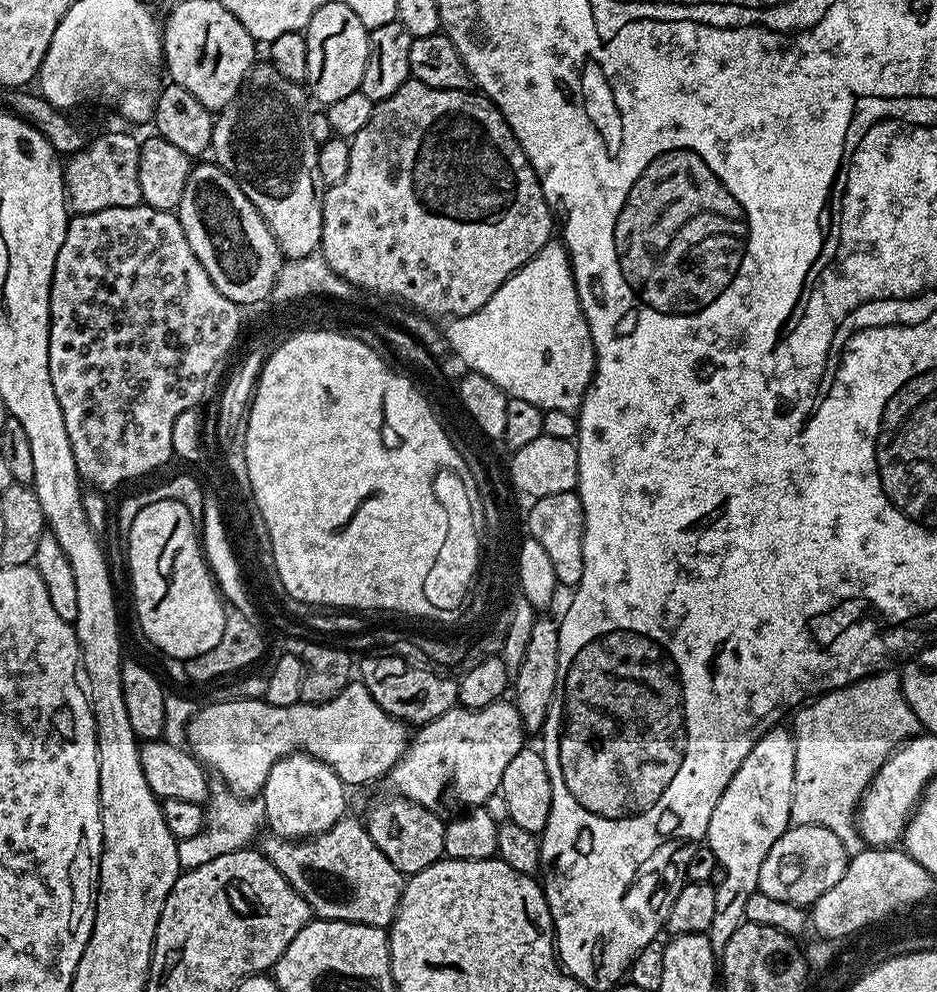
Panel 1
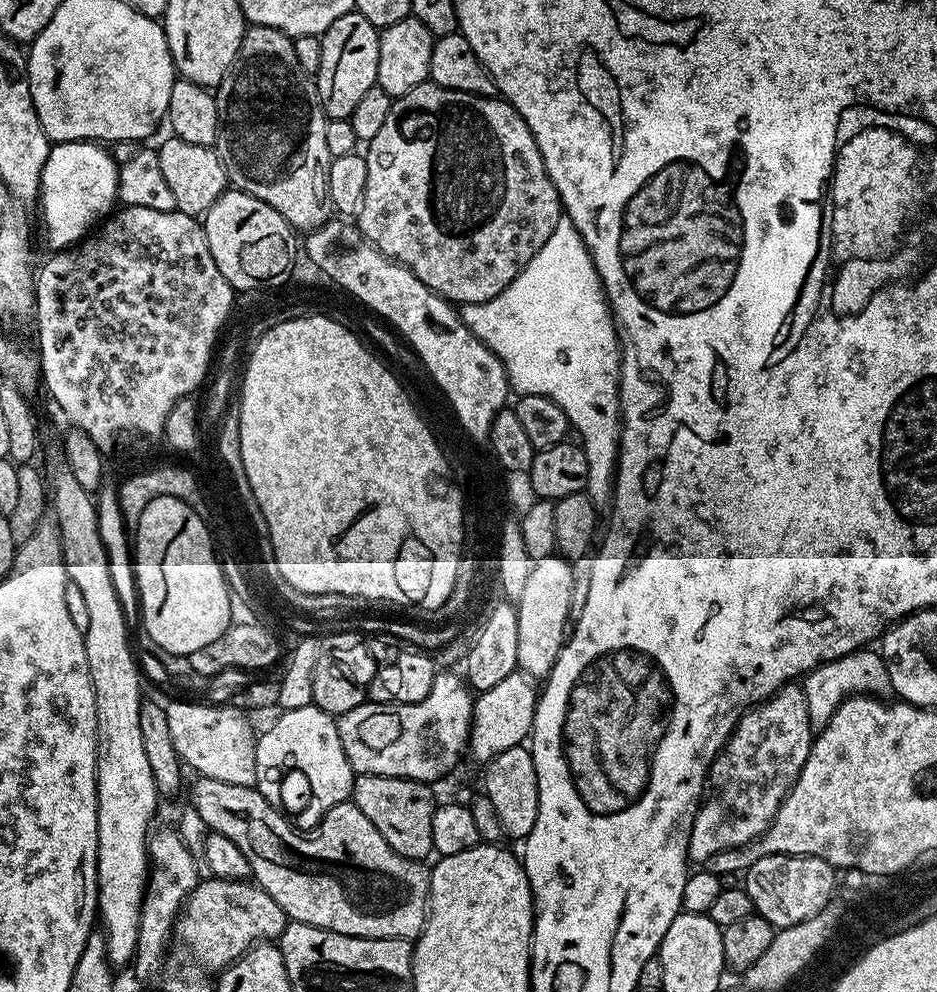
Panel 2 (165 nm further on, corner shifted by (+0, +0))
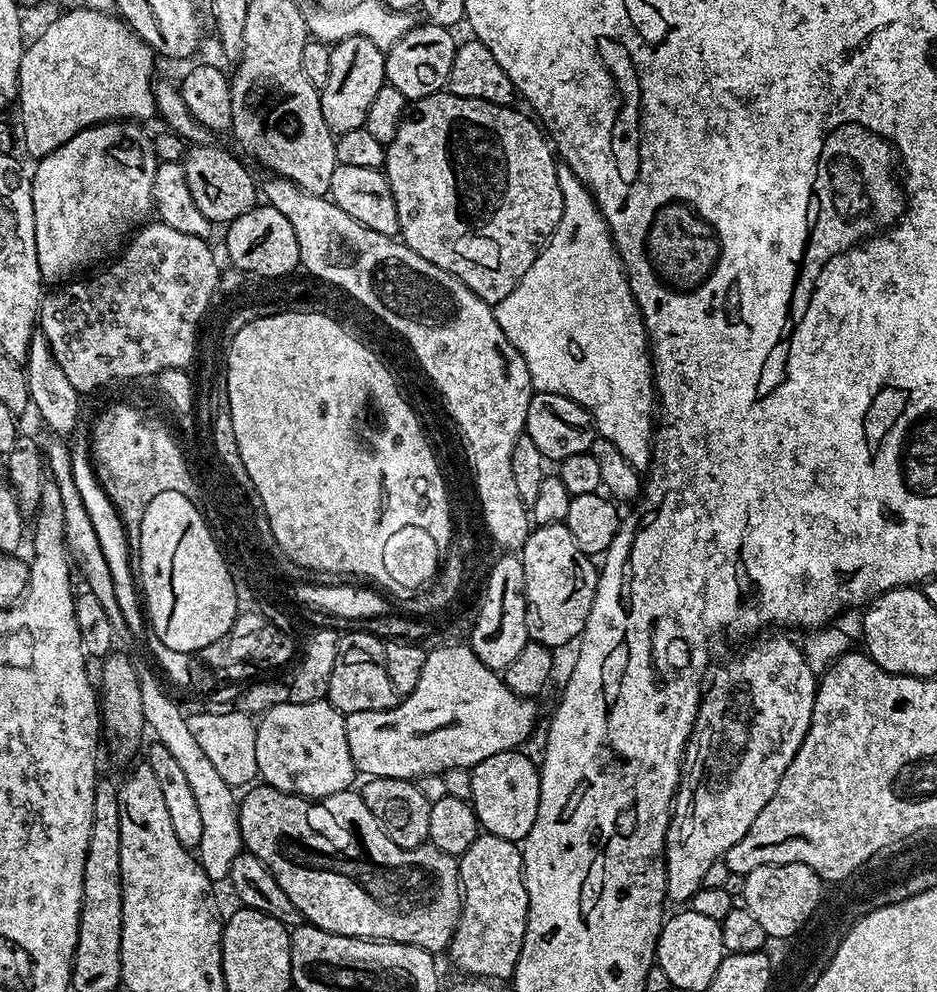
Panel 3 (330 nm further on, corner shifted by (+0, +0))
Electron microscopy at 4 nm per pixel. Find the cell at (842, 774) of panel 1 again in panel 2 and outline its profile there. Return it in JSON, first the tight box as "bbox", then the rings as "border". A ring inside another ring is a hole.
{"bbox":[802,650,892,730],"border":[[[857,650],[837,660],[820,664],[813,672],[803,677],[802,687],[806,694],[810,722],[816,730],[827,726],[840,703],[849,700],[851,696],[884,698],[892,692],[888,663],[876,650]]]}

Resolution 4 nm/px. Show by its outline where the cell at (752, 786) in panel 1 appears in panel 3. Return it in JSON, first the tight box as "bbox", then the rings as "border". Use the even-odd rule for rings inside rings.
{"bbox":[662,634,817,901],"border":[[[784,634],[772,635],[776,636],[770,637],[769,640],[757,639],[752,642],[757,642],[757,644],[750,645],[741,656],[736,656],[733,660],[728,660],[725,664],[718,665],[716,669],[713,667],[707,677],[706,687],[700,697],[700,709],[696,715],[697,724],[692,727],[692,734],[686,749],[689,757],[696,756],[696,761],[692,764],[692,776],[685,775],[676,789],[676,798],[672,806],[672,821],[668,824],[668,833],[666,834],[666,842],[662,853],[669,901],[691,901],[692,895],[704,883],[706,870],[710,870],[710,866],[714,866],[716,860],[723,860],[724,855],[730,850],[730,846],[734,846],[734,842],[738,842],[742,838],[742,834],[746,834],[746,830],[750,830],[750,826],[754,826],[754,818],[758,818],[758,814],[762,814],[762,806],[766,806],[770,802],[770,798],[774,798],[774,794],[778,790],[778,782],[782,782],[782,774],[786,774],[790,762],[794,762],[794,754],[798,754],[798,750],[810,730],[810,718],[814,710],[814,702],[816,701],[817,673],[812,672],[810,666],[806,666],[804,649],[797,641],[795,644],[794,641],[787,640],[784,637],[787,635]]]}

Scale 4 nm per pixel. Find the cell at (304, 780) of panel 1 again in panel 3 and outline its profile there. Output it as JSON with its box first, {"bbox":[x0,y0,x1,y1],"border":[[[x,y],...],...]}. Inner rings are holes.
{"bbox":[256,699,358,802],"border":[[[327,699],[309,704],[289,702],[264,713],[256,724],[259,779],[271,788],[313,802],[349,791],[353,787],[352,779],[357,779],[358,773],[350,758],[344,718],[345,713],[329,704]]]}

